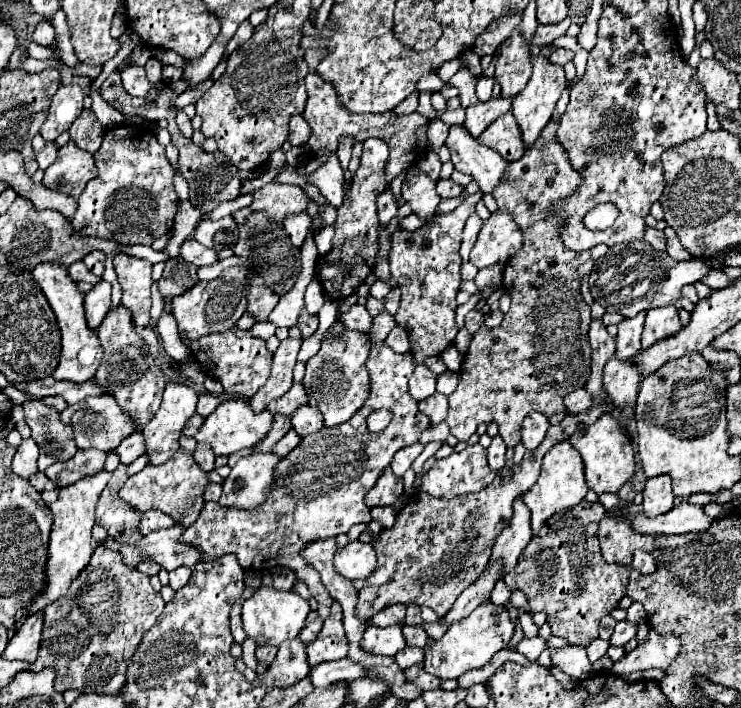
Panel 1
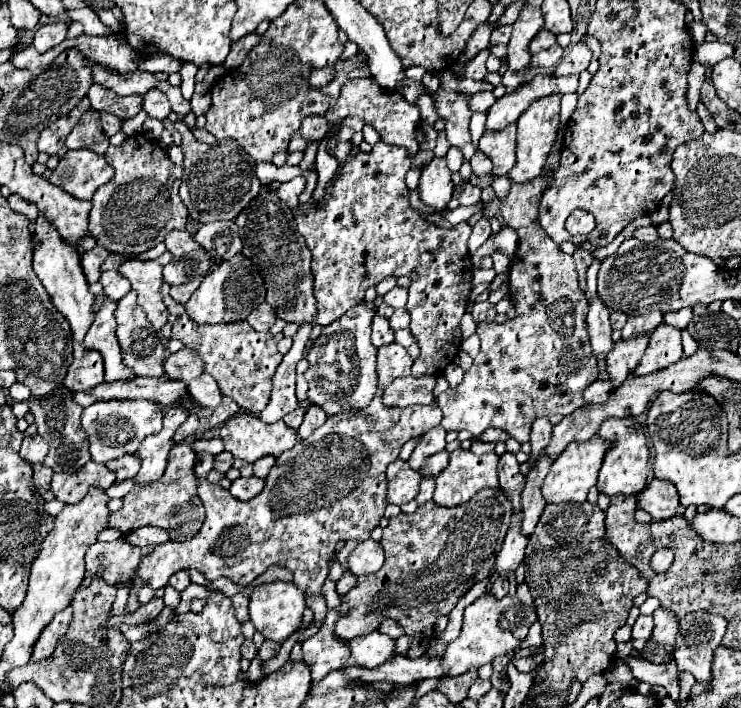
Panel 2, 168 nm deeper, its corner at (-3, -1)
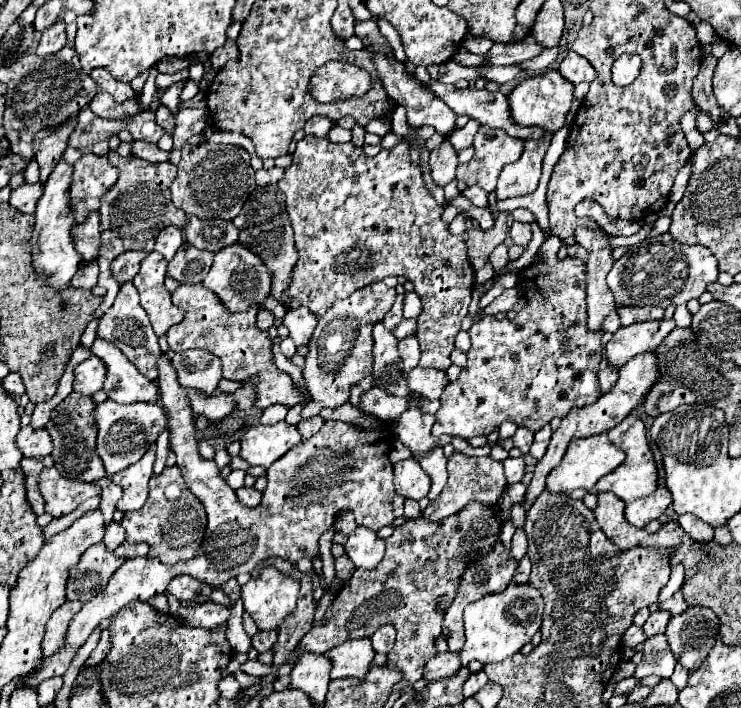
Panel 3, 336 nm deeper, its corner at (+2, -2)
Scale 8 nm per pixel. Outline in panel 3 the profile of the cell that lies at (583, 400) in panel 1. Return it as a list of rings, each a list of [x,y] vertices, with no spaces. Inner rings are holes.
[[[608,365],[606,369],[600,369],[600,373],[598,373],[598,379],[600,379],[600,389],[602,389],[602,393],[606,393],[608,389],[612,389],[612,385],[616,383],[616,379],[618,379],[618,367],[612,367],[612,365]]]

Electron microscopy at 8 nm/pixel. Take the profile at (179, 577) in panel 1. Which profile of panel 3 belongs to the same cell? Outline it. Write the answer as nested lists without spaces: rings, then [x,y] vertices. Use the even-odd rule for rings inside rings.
[[[188,575],[174,577],[168,585],[168,593],[172,593],[178,601],[186,601],[188,607],[198,607],[212,599],[212,587]]]

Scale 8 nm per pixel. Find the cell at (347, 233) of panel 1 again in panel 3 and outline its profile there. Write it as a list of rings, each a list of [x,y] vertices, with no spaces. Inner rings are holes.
[[[306,135],[302,141],[298,141],[298,147],[296,147],[296,153],[292,155],[292,165],[284,169],[284,177],[278,181],[278,187],[286,193],[286,205],[288,205],[288,215],[290,215],[290,221],[292,221],[292,229],[294,229],[294,235],[296,235],[296,249],[298,249],[298,261],[296,261],[296,267],[292,269],[292,279],[290,279],[290,285],[288,289],[284,291],[282,295],[282,301],[288,309],[296,309],[296,307],[308,307],[316,317],[324,315],[330,305],[336,301],[336,299],[344,299],[348,295],[352,295],[354,291],[374,283],[374,281],[382,281],[384,277],[388,275],[404,275],[408,281],[414,283],[414,291],[418,293],[418,297],[422,299],[422,305],[424,305],[424,311],[422,315],[418,317],[418,341],[420,341],[420,349],[422,349],[422,357],[420,357],[420,367],[432,367],[432,369],[440,369],[440,371],[446,371],[452,361],[450,361],[450,353],[454,351],[454,337],[458,335],[460,331],[460,325],[462,325],[462,319],[466,317],[468,313],[468,305],[470,305],[470,299],[472,299],[472,287],[474,287],[474,267],[470,265],[468,261],[468,247],[464,243],[462,237],[452,237],[452,233],[448,231],[448,223],[442,221],[442,213],[444,213],[444,205],[436,203],[436,199],[430,195],[430,191],[426,189],[424,185],[424,179],[422,179],[422,169],[418,163],[412,163],[410,161],[410,147],[408,143],[400,143],[392,149],[382,149],[376,157],[366,157],[364,151],[360,147],[356,147],[354,143],[344,143],[344,145],[336,145],[336,143],[330,143],[328,139],[318,139],[318,137],[312,137],[312,135]]]

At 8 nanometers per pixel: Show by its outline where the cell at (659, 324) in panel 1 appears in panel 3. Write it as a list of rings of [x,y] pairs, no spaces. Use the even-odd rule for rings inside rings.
[[[642,353],[640,357],[634,357],[632,361],[628,361],[622,369],[620,369],[620,377],[616,381],[616,385],[604,393],[594,405],[586,405],[586,407],[578,407],[578,409],[570,409],[568,417],[562,419],[560,427],[554,431],[552,439],[550,439],[550,445],[548,445],[548,451],[544,455],[542,461],[538,461],[536,469],[534,469],[534,477],[530,481],[530,487],[528,487],[528,493],[526,493],[526,501],[534,501],[546,487],[546,477],[548,473],[562,461],[564,453],[566,453],[566,447],[572,439],[582,439],[582,437],[592,437],[592,435],[598,435],[598,433],[604,433],[604,431],[610,431],[612,427],[616,427],[622,419],[626,419],[630,415],[630,411],[644,401],[648,389],[654,385],[656,381],[656,355],[654,353]]]

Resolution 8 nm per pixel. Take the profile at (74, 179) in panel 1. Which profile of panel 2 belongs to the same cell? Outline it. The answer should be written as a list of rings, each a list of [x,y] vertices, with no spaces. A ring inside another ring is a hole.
[[[67,150],[51,172],[51,184],[79,200],[91,200],[95,190],[113,176],[113,168],[91,150]]]

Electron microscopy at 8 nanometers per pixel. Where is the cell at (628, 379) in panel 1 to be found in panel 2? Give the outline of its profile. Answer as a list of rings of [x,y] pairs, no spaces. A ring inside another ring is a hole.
[[[649,334],[637,340],[619,340],[615,342],[613,350],[607,354],[607,374],[613,386],[621,386],[629,376],[633,376],[635,368],[639,366],[643,352],[647,348]]]

